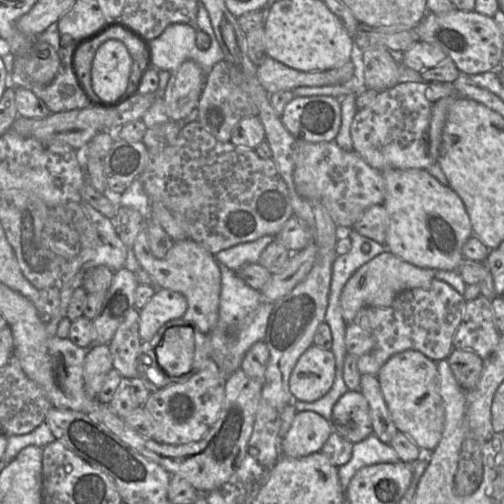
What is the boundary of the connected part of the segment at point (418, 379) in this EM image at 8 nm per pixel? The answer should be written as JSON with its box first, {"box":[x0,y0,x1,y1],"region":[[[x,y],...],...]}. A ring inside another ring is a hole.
{"box":[376,350,445,451],"region":[[[406,350],[391,356],[376,377],[398,431],[406,434],[422,451],[433,451],[441,439],[445,423],[437,363],[419,351]]]}

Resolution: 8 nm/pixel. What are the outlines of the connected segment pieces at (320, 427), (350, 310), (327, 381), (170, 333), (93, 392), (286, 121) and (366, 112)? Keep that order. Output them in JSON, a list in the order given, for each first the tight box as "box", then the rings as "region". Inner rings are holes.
[{"box":[280,412,332,458],"region":[[[298,412],[280,442],[280,454],[302,458],[320,452],[332,433],[331,424],[315,412]]]},{"box":[340,250,434,323],"region":[[[385,250],[361,266],[345,284],[340,295],[345,323],[352,322],[358,311],[365,306],[386,308],[391,306],[400,292],[428,286],[434,278],[434,273],[433,269],[414,266]]]},{"box":[289,345,336,402],"region":[[[312,345],[298,359],[289,378],[295,400],[314,402],[331,389],[336,375],[335,356],[331,350]]]},{"box":[155,327,195,377],"region":[[[172,327],[167,329],[155,349],[158,366],[170,377],[187,374],[192,367],[195,340],[192,328]]]},{"box":[83,345,113,397],"region":[[[92,345],[87,349],[84,360],[83,378],[85,390],[89,397],[96,397],[108,372],[113,368],[109,345]]]},{"box":[281,96,341,141],"region":[[[332,96],[294,97],[285,106],[281,121],[296,140],[334,141],[341,126],[340,99]]]},{"box":[350,82,455,172],"region":[[[406,82],[378,93],[363,109],[357,110],[350,128],[353,150],[372,168],[382,172],[394,169],[428,169],[437,162],[448,108],[455,93],[450,82]]]}]

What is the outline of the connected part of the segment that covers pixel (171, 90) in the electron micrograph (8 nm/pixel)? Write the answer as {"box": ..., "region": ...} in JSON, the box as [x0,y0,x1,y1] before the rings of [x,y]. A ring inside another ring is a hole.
{"box":[161,61,205,121],"region":[[[185,61],[171,73],[161,94],[170,121],[181,121],[197,108],[205,78],[201,68],[193,61]]]}

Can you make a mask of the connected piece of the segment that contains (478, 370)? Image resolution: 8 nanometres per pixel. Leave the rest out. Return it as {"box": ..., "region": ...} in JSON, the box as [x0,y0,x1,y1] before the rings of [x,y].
{"box":[447,350,484,390],"region":[[[472,350],[451,351],[447,358],[457,383],[465,390],[474,389],[483,372],[484,361]]]}

